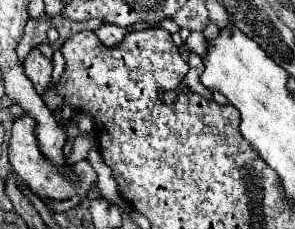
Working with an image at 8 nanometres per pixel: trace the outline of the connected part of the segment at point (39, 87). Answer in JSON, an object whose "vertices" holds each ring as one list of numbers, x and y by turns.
{"vertices":[[32,48,24,60,24,74,32,80,34,90,42,96,52,84,52,60,46,58,38,48]]}

